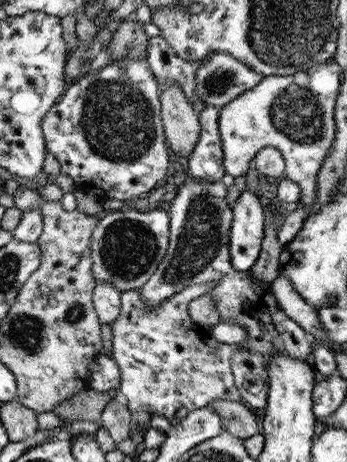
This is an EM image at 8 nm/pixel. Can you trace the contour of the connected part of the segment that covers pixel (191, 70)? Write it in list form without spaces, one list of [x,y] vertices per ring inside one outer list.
[[[159,35],[147,40],[146,61],[166,86],[174,84],[181,88],[195,112],[200,113],[204,109],[204,102],[196,95],[196,72],[202,60],[179,58],[165,38]]]

